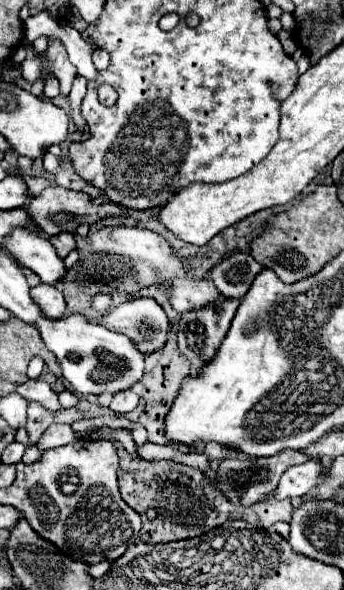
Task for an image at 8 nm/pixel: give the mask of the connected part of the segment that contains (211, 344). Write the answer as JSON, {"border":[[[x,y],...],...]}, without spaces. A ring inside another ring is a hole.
{"border":[[[228,299],[228,305],[224,305],[224,313],[220,313],[220,317],[216,317],[212,309],[198,309],[196,313],[184,313],[178,321],[178,347],[190,361],[194,373],[216,357],[238,303],[238,299]]]}

